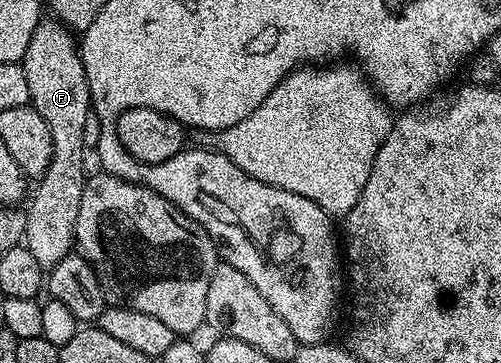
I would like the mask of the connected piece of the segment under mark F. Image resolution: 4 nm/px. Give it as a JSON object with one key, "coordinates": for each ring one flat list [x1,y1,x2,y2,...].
{"coordinates":[[58,19,40,20,39,26,33,31,33,39,29,39,29,47,25,51,21,62,25,71,25,79,29,82,29,95,31,96,31,108,45,119,45,127,51,132,51,162,47,164,47,170,38,178,35,194,31,197,31,206,25,209,27,222,23,232,25,244,37,258,37,263,45,271,50,271,54,265,61,263,73,251,75,245,75,228,77,227,77,207,81,207,81,191,85,180,83,173,83,154,85,148,82,143,82,133,85,131,85,123,92,116,91,96,89,95,89,83,85,79,85,67,79,54,77,37]]}

